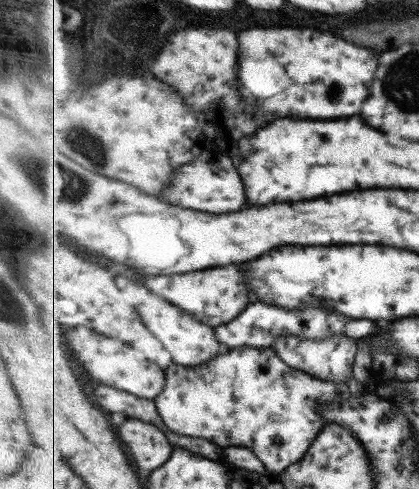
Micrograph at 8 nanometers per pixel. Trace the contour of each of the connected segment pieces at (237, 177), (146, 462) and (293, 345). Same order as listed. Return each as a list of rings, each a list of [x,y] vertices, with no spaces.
[[[216,149],[205,150],[201,156],[193,160],[195,164],[185,164],[175,172],[173,182],[165,190],[163,199],[183,208],[193,209],[213,214],[236,213],[247,204],[247,189],[243,177],[233,166],[233,160]]]
[[[127,420],[119,426],[119,436],[123,436],[123,442],[129,446],[135,464],[141,470],[157,470],[173,454],[167,436],[157,426],[143,420]]]
[[[337,333],[325,339],[311,339],[299,335],[279,335],[275,341],[275,351],[291,367],[311,373],[321,379],[347,381],[354,376],[354,364],[358,353],[358,340]]]

